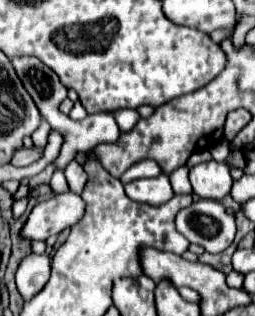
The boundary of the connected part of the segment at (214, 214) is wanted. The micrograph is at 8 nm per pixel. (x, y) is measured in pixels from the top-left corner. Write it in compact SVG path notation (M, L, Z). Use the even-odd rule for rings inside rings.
M197 200L175 216L177 232L189 242L203 246L211 254L219 254L235 240L235 216L227 214L217 200Z

